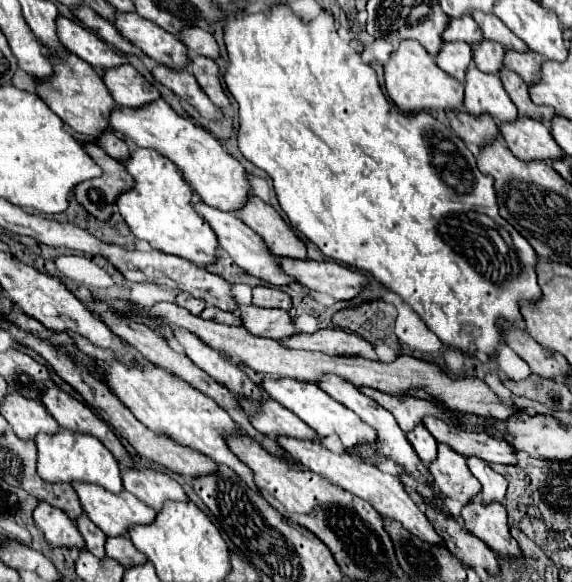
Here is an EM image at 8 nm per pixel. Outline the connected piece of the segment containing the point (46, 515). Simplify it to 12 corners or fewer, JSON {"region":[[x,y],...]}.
{"region":[[39,501],[33,521],[53,547],[85,549],[73,519]]}

